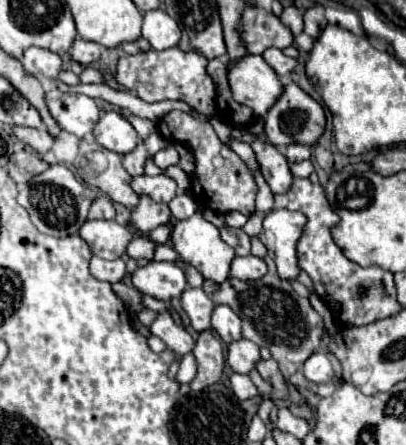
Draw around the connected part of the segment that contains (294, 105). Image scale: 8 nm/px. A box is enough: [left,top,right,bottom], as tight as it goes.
[264,82,326,148]

